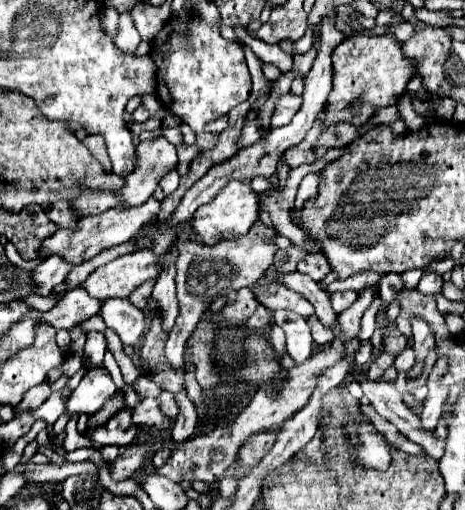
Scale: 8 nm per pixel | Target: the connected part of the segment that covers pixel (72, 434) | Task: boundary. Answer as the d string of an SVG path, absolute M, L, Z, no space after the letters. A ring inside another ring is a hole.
M73 415L65 427L65 438L62 442L62 447L66 451L74 451L78 448L82 447L91 447L93 446L95 449L100 449L103 446L99 444L93 443L91 444L91 441L89 439L86 439L83 437L77 429L77 420L79 415Z

